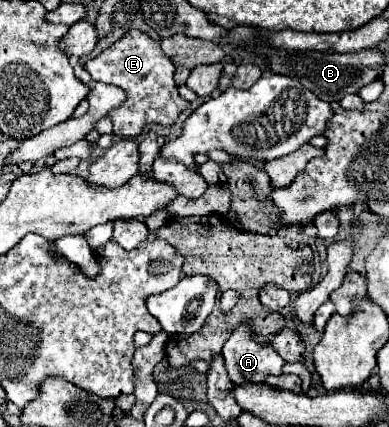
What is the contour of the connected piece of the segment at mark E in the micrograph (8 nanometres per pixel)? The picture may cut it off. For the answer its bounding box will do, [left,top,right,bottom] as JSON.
[85,29,189,139]

